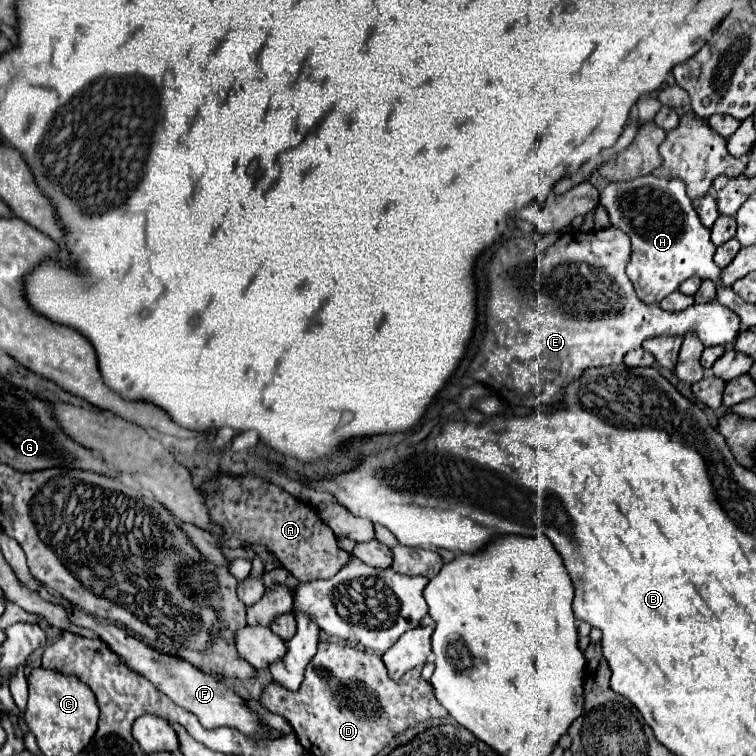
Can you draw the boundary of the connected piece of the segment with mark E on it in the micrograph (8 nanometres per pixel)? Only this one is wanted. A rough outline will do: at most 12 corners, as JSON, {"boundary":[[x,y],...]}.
{"boundary":[[618,228],[486,262],[468,376],[552,406],[646,338],[732,346],[720,302],[666,312]]}

